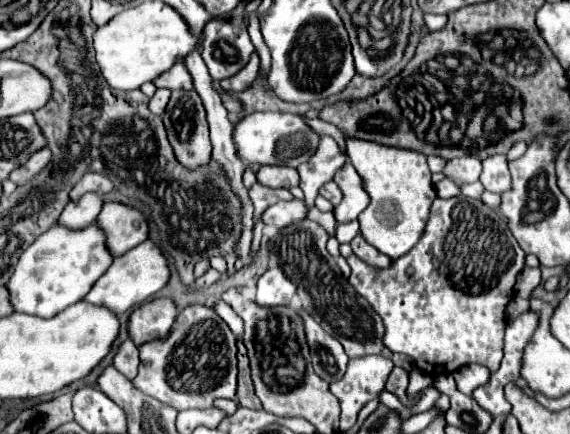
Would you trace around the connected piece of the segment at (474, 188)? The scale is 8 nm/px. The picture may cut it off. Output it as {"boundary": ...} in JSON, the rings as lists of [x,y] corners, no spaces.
{"boundary":[[[476,181],[470,184],[464,184],[461,186],[461,189],[462,189],[462,194],[465,197],[468,197],[471,199],[479,199],[479,197],[484,191],[484,187],[480,183],[480,181]]]}

